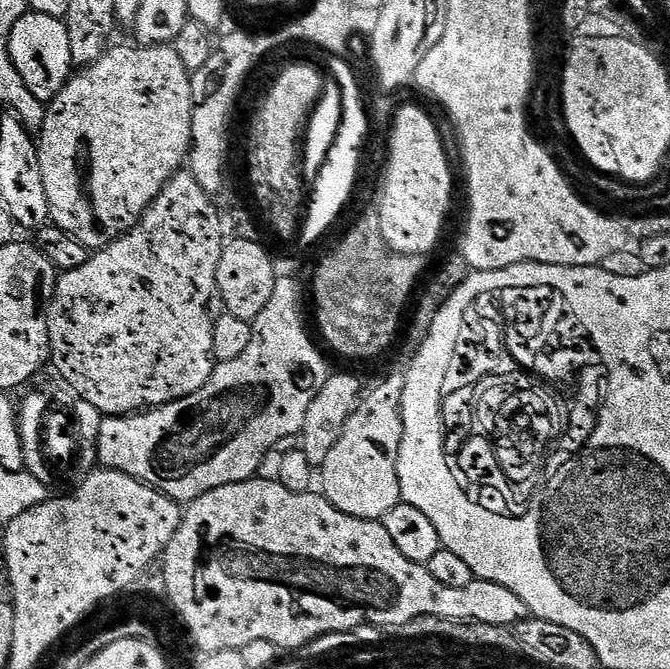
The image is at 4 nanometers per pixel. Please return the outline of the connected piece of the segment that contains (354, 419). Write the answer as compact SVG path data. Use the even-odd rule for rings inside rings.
M400 374L386 377L369 396L367 393L350 414L326 460L319 465L318 484L321 484L322 494L342 514L381 521L388 511L401 503L394 453L400 448L403 432L400 422L402 393L404 378Z

